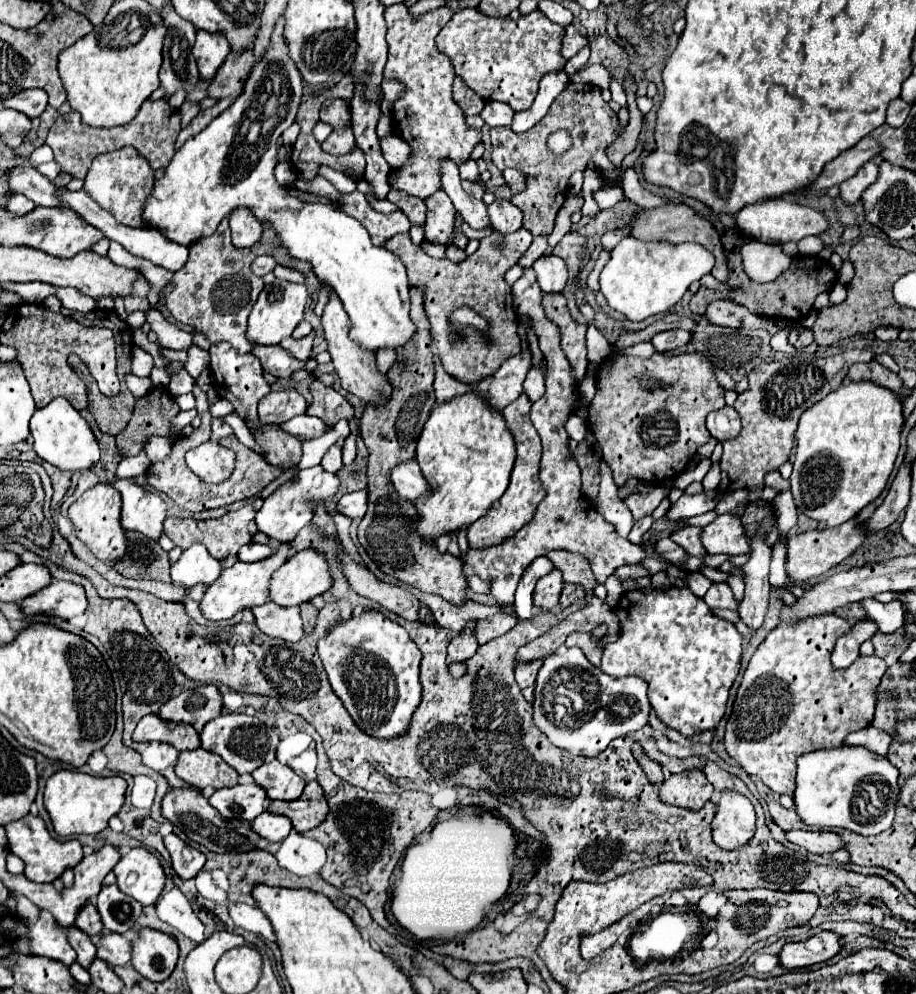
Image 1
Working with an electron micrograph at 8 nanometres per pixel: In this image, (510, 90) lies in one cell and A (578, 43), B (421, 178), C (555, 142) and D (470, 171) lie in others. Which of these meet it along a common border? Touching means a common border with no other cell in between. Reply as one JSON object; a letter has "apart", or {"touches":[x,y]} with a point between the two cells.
{"A":{"touches":[561,46]},"B":{"touches":[439,50]},"C":"apart","D":"apart"}

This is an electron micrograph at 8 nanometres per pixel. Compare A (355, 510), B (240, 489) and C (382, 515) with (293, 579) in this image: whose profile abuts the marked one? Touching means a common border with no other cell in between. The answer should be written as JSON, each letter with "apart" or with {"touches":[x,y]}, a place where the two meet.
{"A":"apart","B":"apart","C":"apart"}

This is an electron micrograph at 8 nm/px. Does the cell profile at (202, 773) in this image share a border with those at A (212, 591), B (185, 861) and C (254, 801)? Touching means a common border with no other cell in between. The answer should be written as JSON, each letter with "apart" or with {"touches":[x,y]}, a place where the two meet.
{"A":"apart","B":"apart","C":{"touches":[226,787]}}

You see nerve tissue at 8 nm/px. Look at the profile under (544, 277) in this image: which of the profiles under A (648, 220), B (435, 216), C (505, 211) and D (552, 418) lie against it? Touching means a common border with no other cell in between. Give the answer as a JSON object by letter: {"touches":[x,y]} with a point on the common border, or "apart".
{"A":"apart","B":"apart","C":"apart","D":{"touches":[536,280]}}

